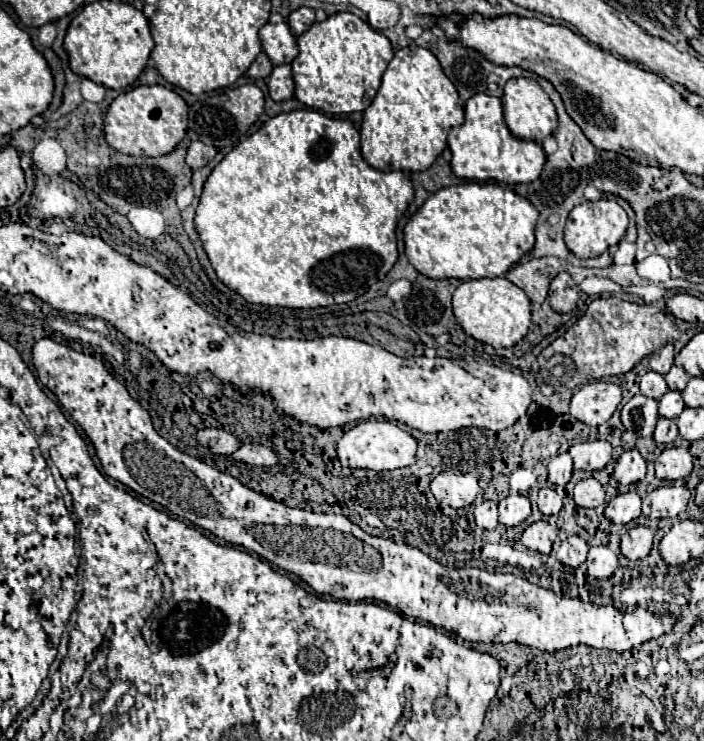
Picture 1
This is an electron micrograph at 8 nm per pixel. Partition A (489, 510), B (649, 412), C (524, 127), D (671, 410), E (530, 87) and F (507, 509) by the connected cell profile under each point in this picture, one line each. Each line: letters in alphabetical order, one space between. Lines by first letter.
A
B
C E
D
F

